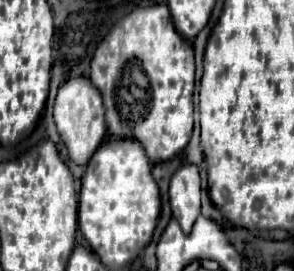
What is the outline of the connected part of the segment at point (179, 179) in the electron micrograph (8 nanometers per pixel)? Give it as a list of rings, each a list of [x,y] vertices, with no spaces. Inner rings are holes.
[[[187,164],[175,172],[169,186],[173,218],[179,222],[185,234],[191,232],[195,220],[201,214],[199,204],[199,170],[193,164]]]

